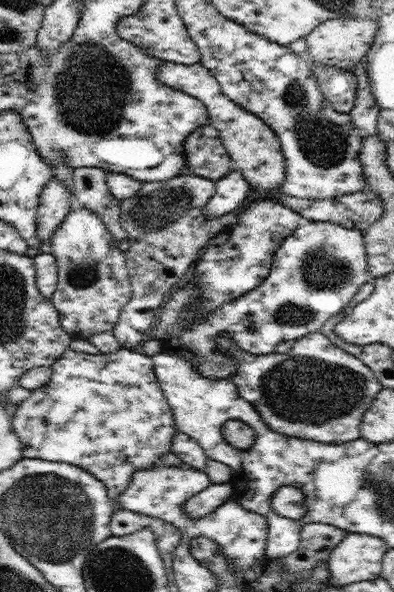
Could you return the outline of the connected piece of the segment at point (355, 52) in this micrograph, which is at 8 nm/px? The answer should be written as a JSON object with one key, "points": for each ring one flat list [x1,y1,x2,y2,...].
{"points":[[367,16,367,18,329,18,319,24,306,37,308,55,312,62,321,66,335,66,347,68,354,66,359,61,365,60,367,53,377,33,377,22]]}

